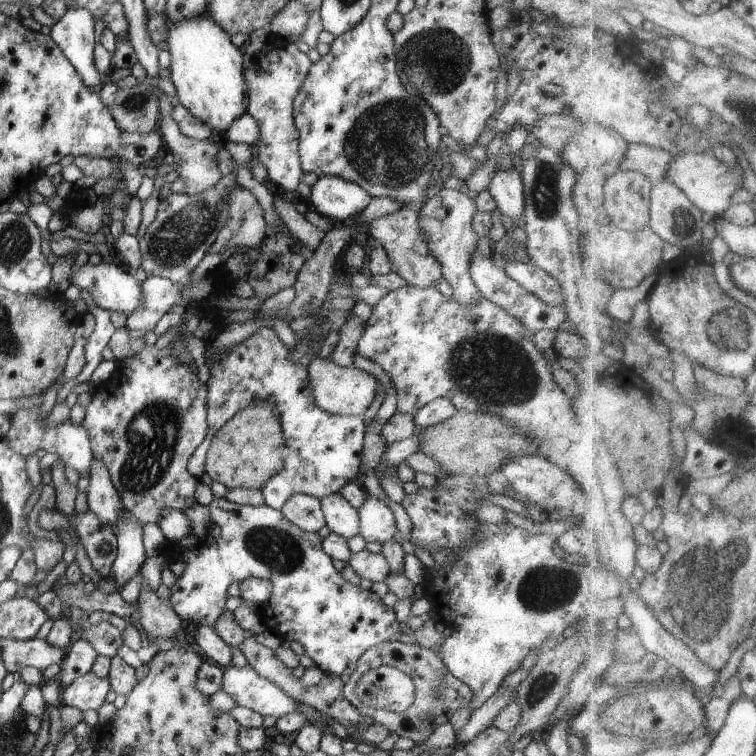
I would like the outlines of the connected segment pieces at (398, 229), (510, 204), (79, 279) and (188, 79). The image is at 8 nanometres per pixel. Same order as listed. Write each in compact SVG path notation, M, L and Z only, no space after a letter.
M404 207L395 213L369 220L367 229L372 234L372 238L375 237L381 246L386 249L391 260L392 272L396 272L404 278L408 285L423 289L432 285L437 286L436 283L442 278L443 274L440 263L428 248L428 240L424 236L417 219L418 214L419 212Z
M517 169L494 171L487 191L496 201L501 214L518 219L523 214L526 197L521 174Z
M86 263L71 272L69 281L80 291L88 291L100 308L110 312L129 315L143 303L142 283L114 264Z
M204 13L192 18L167 22L168 52L171 56L170 80L176 87L178 100L184 108L189 110L193 117L199 118L214 132L214 139L224 141L226 130L239 116L246 113L247 88L244 80L245 66L242 53L230 40L230 35L221 28L209 13Z

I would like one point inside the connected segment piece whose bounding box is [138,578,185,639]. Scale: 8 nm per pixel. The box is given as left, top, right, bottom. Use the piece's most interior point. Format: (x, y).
(159, 620)

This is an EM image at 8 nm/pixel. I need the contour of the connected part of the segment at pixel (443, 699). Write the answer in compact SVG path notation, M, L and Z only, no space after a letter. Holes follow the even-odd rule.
M405 639L389 640L365 650L358 659L356 670L345 677L342 690L344 696L360 711L360 714L372 717L382 726L386 726L393 733L398 734L399 737L411 738L417 744L425 741L439 725L448 722L457 710L470 704L473 697L473 692L469 686L449 672L440 656L418 643L407 643ZM382 665L397 668L414 681L416 697L408 710L395 713L394 711L371 707L364 704L356 692L361 676Z

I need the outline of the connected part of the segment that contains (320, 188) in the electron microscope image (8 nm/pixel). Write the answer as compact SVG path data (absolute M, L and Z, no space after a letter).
M320 175L311 186L305 204L326 218L344 221L358 218L370 201L370 194L356 183L337 176Z

